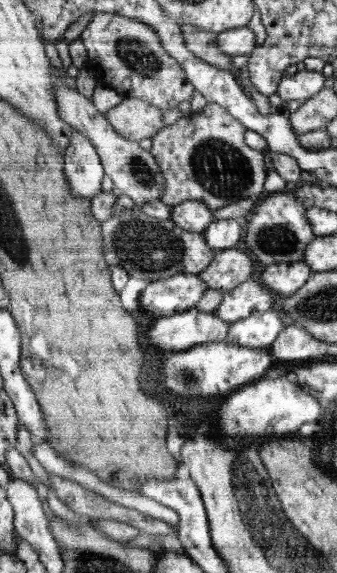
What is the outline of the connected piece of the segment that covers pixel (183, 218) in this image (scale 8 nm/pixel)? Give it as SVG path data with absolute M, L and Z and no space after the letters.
M191 200L173 206L170 210L170 221L181 229L202 233L215 219L212 211L203 202Z

